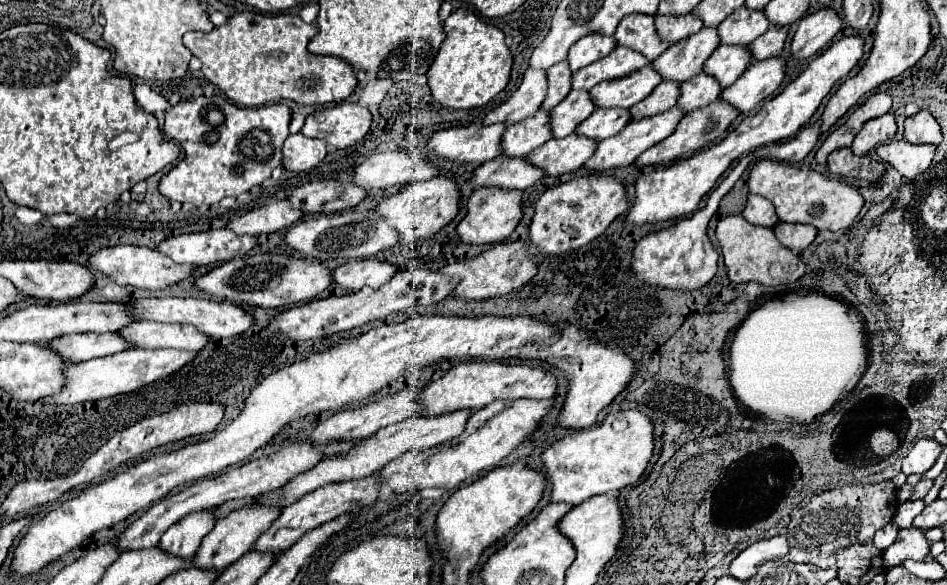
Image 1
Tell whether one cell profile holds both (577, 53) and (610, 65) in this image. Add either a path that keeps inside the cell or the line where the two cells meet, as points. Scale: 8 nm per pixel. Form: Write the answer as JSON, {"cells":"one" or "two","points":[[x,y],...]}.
{"cells":"two","points":[[572,72],[578,72],[589,66],[589,64],[602,60],[616,47]]}

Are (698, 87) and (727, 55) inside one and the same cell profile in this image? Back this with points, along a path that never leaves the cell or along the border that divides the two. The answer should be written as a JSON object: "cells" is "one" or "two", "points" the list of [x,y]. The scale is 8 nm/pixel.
{"cells":"two","points":[[703,71],[705,74],[708,74],[709,76],[715,78],[715,80],[721,85],[722,89]]}

